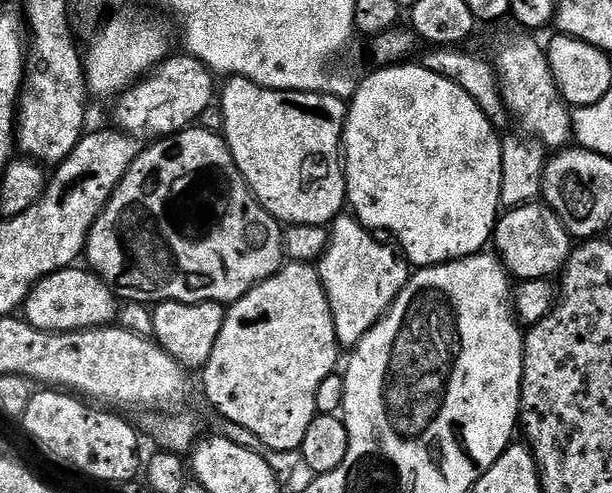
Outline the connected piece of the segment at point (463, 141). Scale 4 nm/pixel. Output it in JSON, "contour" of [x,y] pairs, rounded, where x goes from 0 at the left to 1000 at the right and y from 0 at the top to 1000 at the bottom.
{"contour":[[[654,126],[639,130],[636,136],[618,136],[596,164],[592,160],[585,168],[582,187],[569,205],[560,278],[564,396],[575,436],[582,438],[598,462],[616,475],[637,471],[644,479],[641,485],[647,501],[654,505],[670,538],[681,544],[703,544],[712,535],[727,535],[734,527],[755,527],[760,519],[775,519],[804,489],[806,465],[812,460],[815,432],[822,422],[817,406],[817,369],[822,361],[822,312],[819,310],[822,284],[820,278],[812,278],[812,268],[806,262],[807,245],[794,235],[763,185],[753,181],[743,164],[734,164],[730,156],[694,138],[688,126],[672,128],[675,126]]]}

